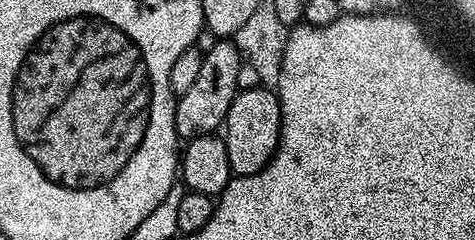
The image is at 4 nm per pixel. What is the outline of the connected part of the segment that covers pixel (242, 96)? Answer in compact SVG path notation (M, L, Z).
M240 88L227 112L227 120L221 126L221 136L229 151L229 167L237 177L260 173L275 156L281 131L281 107L279 95L274 88Z

